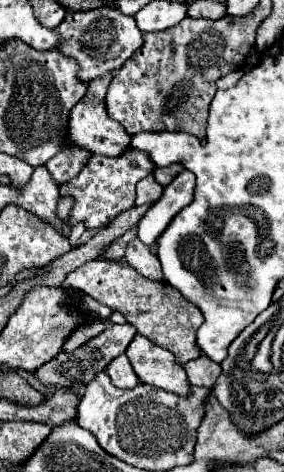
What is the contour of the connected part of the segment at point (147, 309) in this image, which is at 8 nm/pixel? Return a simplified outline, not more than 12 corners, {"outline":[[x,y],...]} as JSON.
{"outline":[[102,257],[62,287],[120,311],[180,365],[202,355],[200,309]]}

